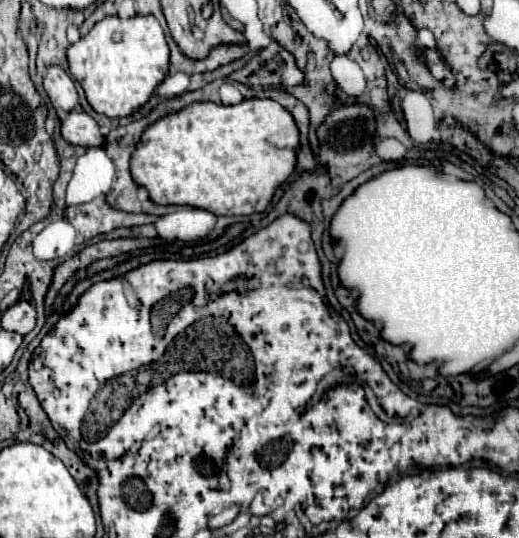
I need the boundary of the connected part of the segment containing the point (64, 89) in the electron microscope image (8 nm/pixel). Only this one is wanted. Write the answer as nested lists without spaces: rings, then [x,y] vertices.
[[[48,66],[44,76],[44,90],[54,108],[70,112],[78,108],[78,92],[70,76],[60,66]]]

